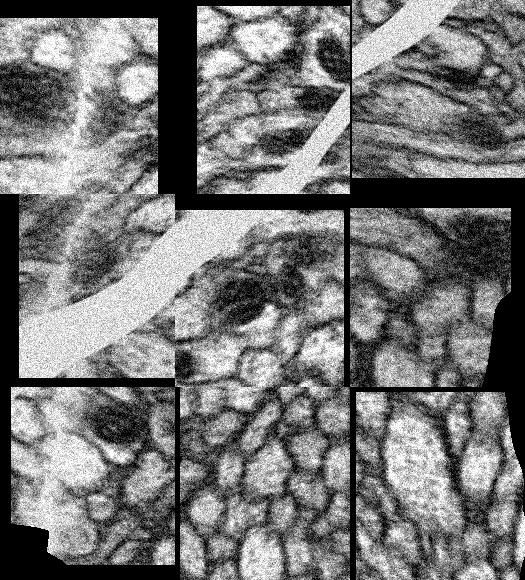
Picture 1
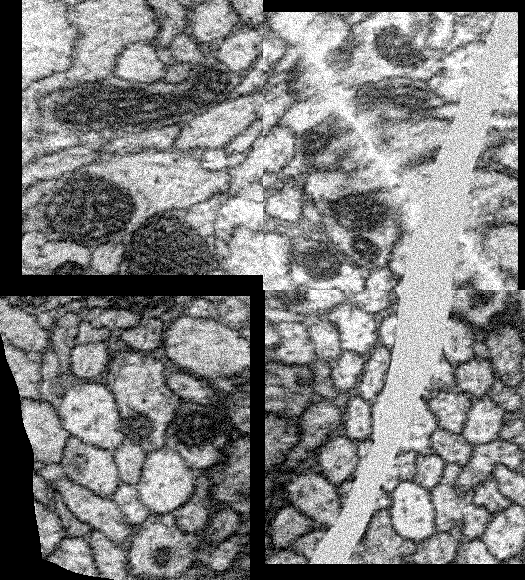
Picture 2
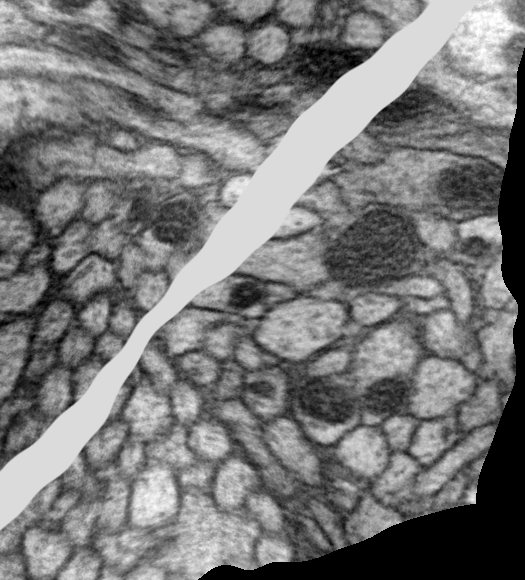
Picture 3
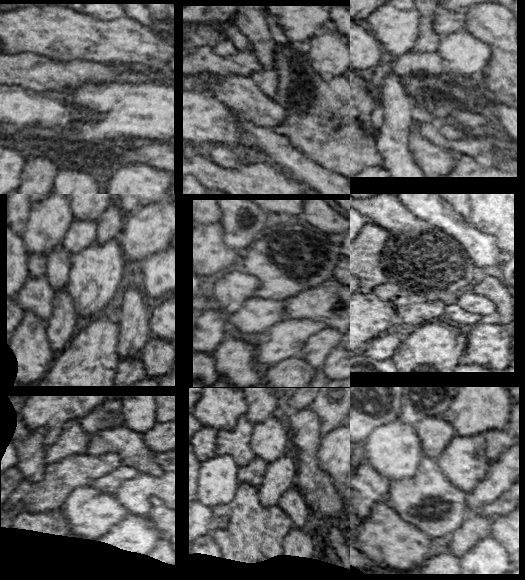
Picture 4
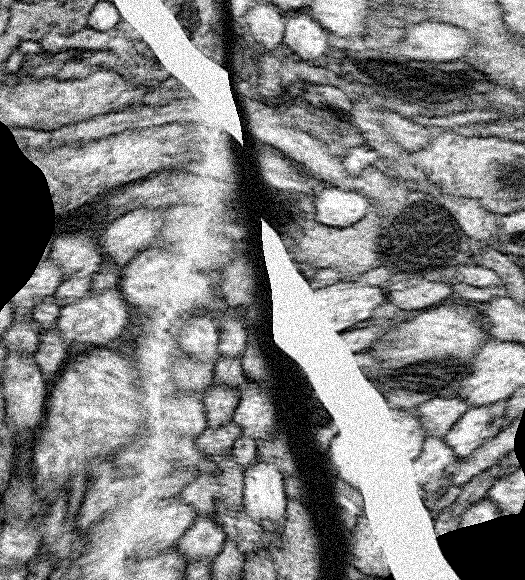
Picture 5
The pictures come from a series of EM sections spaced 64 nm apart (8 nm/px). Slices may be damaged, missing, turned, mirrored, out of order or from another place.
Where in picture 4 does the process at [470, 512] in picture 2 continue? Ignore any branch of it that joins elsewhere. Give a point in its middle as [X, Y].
[170, 487]

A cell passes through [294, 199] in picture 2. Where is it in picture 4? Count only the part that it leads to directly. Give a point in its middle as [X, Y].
[320, 216]

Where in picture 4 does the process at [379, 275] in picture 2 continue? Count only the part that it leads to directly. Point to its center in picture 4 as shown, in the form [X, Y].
[233, 290]

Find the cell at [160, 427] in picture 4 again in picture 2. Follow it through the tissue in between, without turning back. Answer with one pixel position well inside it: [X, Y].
[453, 449]

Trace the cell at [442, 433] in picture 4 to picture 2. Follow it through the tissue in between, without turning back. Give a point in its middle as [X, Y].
[128, 458]

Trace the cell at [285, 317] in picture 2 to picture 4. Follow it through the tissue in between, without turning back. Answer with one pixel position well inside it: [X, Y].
[284, 341]

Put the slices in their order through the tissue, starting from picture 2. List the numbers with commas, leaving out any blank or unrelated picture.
2, 1, 3, 5, 4

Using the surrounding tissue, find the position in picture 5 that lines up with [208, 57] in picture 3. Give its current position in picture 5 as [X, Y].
[251, 37]

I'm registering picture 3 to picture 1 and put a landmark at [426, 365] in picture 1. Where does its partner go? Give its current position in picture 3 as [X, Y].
[1, 284]

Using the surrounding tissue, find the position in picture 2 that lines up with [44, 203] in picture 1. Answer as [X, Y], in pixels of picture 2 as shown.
[130, 224]

